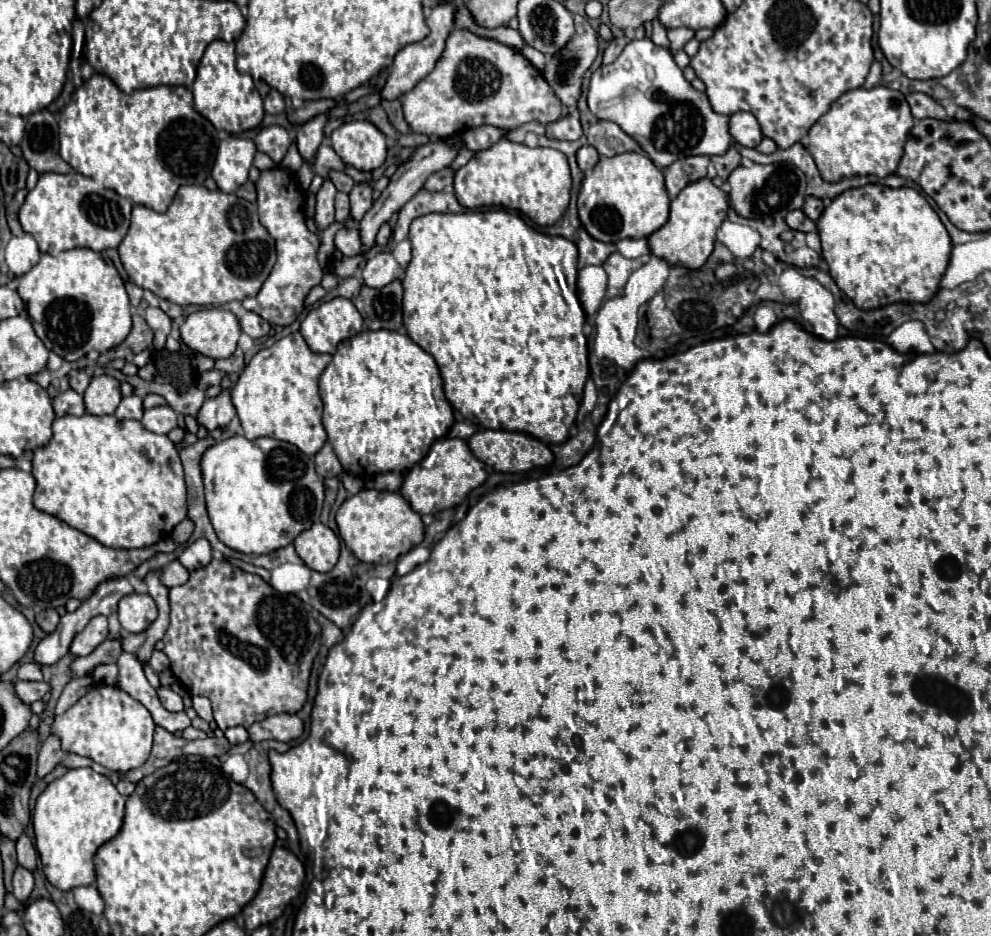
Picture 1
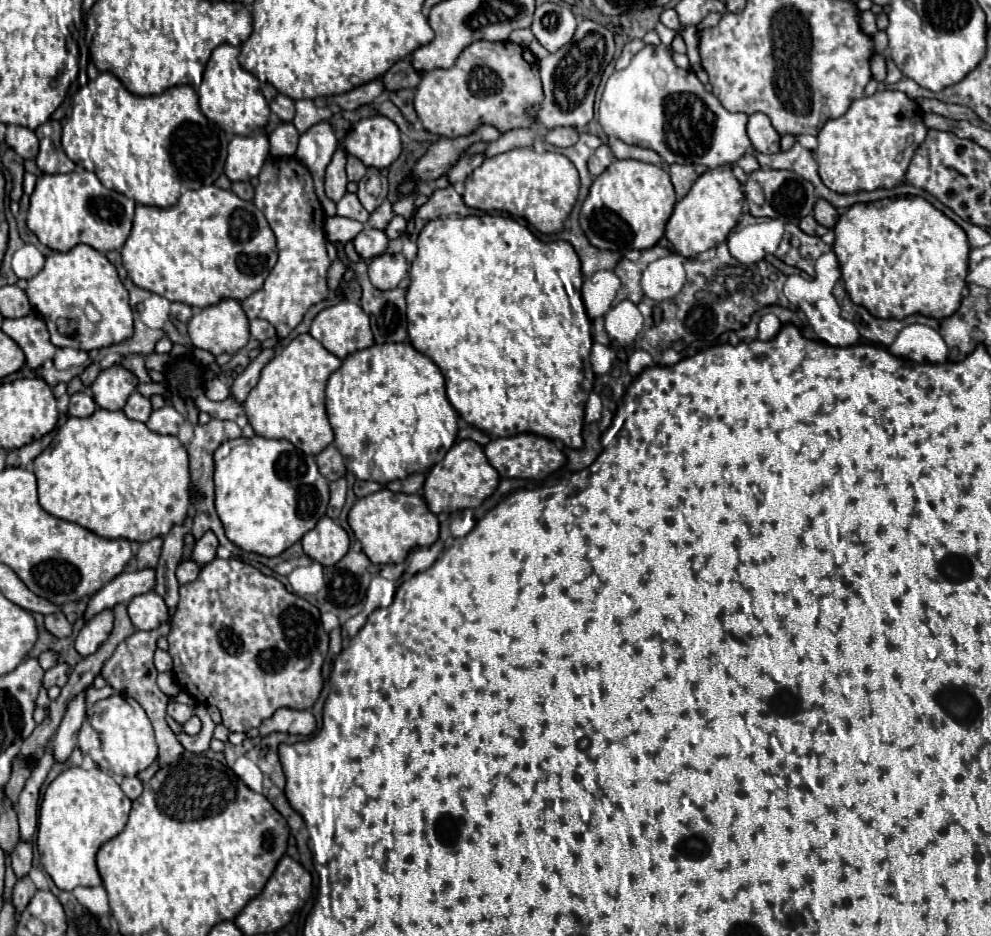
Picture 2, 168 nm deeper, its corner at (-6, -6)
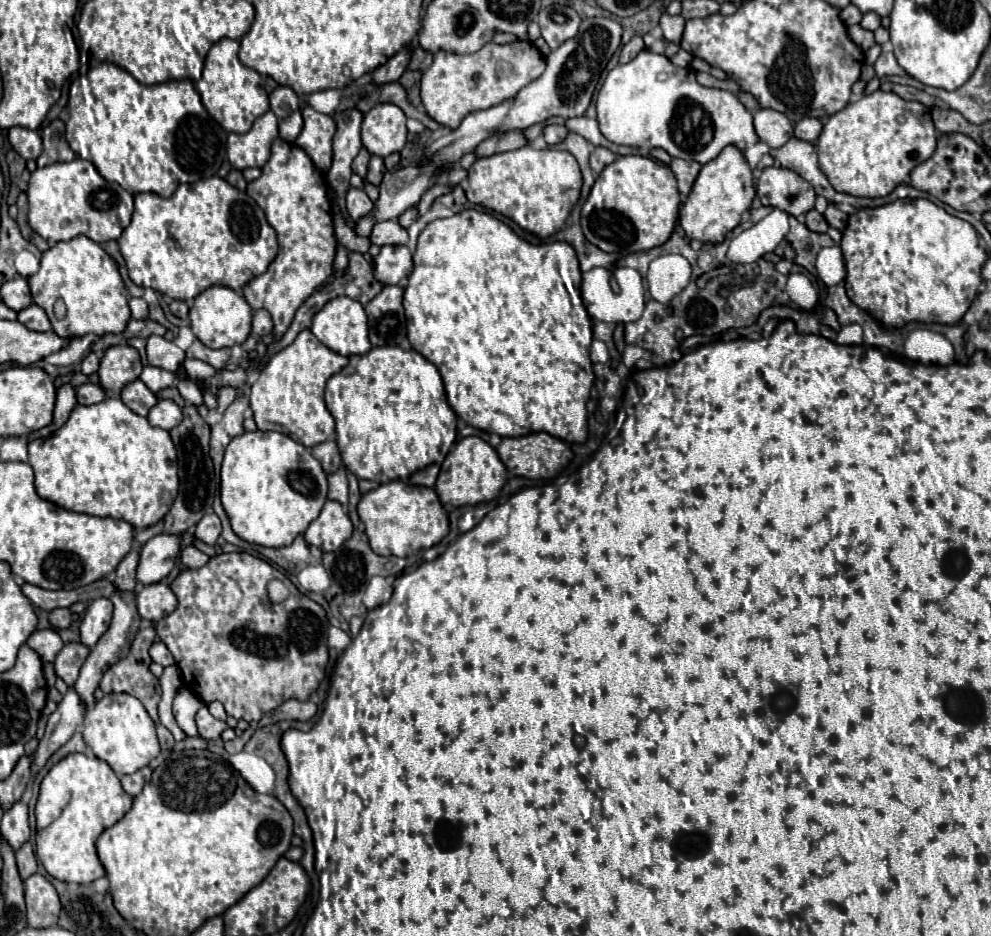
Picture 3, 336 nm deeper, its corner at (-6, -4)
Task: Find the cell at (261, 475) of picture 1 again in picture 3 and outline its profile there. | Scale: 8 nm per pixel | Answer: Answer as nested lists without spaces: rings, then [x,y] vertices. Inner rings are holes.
[[[277,431],[235,437],[221,465],[221,503],[233,531],[247,543],[285,547],[301,535],[327,501],[327,473],[311,449]]]

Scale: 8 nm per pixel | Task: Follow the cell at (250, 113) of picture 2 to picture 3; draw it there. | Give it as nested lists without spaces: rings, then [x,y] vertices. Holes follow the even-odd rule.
[[[221,39],[215,43],[207,57],[205,57],[205,67],[203,67],[203,77],[195,85],[205,109],[209,115],[225,129],[233,133],[247,133],[257,117],[269,111],[269,97],[265,89],[261,87],[261,77],[255,69],[249,69],[241,65],[239,57],[239,41],[233,39]]]

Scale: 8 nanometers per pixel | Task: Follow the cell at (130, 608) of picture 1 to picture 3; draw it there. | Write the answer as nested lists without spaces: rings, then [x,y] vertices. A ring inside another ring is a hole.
[[[165,581],[145,585],[143,589],[137,591],[137,611],[141,619],[159,621],[165,615],[173,613],[175,607],[177,607],[177,599]]]

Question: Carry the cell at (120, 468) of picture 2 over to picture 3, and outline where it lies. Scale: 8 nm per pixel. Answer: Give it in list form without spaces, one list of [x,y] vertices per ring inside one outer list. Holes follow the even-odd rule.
[[[105,399],[97,405],[77,405],[67,423],[51,437],[29,443],[29,465],[35,471],[35,489],[41,499],[75,513],[121,519],[135,529],[145,529],[161,521],[179,489],[177,449],[169,433],[151,427],[145,417],[133,413],[121,399]]]

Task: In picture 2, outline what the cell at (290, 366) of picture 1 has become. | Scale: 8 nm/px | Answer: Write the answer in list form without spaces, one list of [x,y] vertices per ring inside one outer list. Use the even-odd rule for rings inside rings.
[[[309,333],[295,337],[261,371],[259,383],[245,399],[245,413],[257,435],[267,439],[287,439],[305,453],[321,453],[333,443],[333,429],[325,413],[327,379],[341,367],[341,359],[329,353]]]

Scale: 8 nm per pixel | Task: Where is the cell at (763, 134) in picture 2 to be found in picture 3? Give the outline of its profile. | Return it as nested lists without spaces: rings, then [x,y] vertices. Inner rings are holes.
[[[759,109],[753,115],[753,123],[759,139],[767,143],[771,149],[785,145],[793,137],[793,123],[779,111]]]

